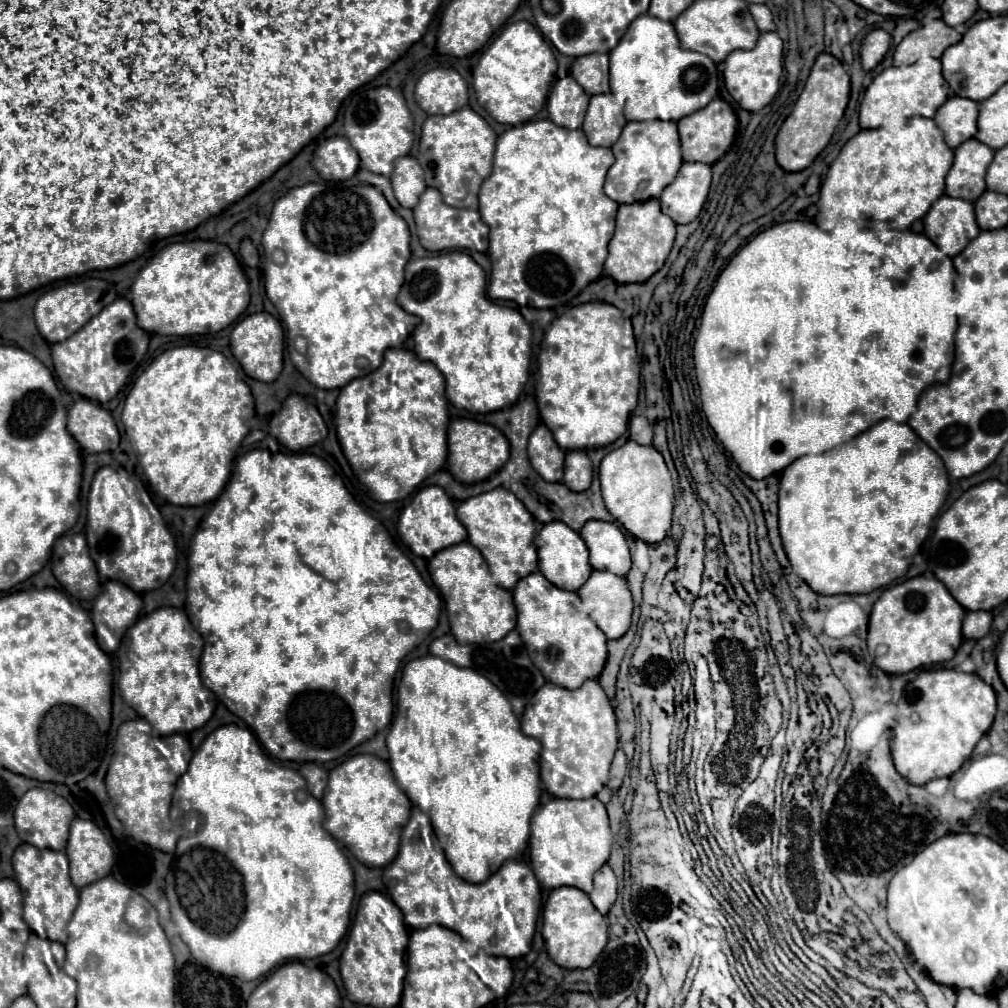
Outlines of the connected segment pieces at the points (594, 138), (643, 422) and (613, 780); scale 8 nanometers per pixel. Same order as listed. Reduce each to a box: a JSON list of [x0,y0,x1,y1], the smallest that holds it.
[[582,94,626,146],[628,416,652,446],[608,750,626,790]]

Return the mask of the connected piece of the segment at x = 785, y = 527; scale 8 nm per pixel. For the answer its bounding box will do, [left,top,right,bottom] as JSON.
[778,420,948,596]

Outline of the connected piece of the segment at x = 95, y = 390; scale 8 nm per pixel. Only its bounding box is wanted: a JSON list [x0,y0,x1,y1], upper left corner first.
[52,298,150,404]

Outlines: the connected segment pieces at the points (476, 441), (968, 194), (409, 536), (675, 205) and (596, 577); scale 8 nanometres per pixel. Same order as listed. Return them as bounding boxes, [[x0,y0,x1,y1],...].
[[448,418,508,484],[946,138,994,202],[398,486,466,558],[660,162,710,224],[578,570,632,640]]

